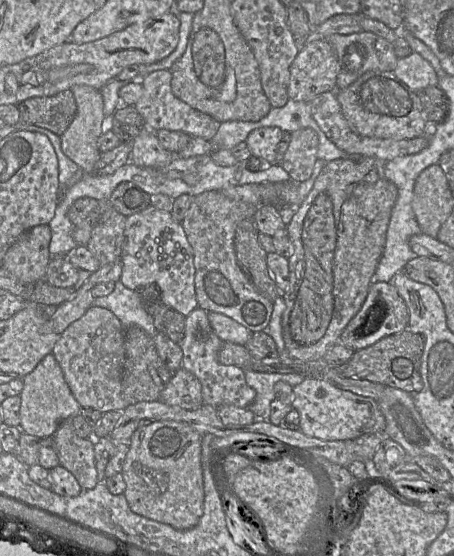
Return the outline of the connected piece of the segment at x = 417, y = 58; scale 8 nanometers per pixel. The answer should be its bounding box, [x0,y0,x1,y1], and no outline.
[393,52,438,91]

